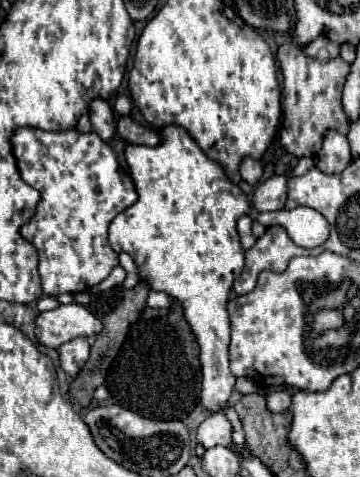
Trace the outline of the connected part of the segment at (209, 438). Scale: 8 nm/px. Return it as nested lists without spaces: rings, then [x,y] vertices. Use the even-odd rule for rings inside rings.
[[[216,412],[210,414],[198,428],[198,442],[204,448],[214,448],[214,446],[224,446],[238,456],[250,456],[252,450],[248,446],[236,446],[232,442],[232,422],[226,418],[226,412]]]

